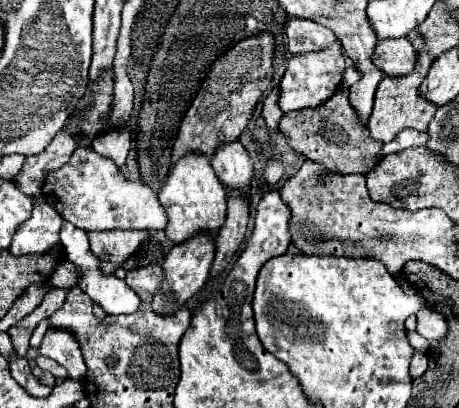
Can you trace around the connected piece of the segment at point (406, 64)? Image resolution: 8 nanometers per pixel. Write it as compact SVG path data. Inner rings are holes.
M406 38L382 40L376 44L372 64L386 76L406 76L416 66L416 52Z

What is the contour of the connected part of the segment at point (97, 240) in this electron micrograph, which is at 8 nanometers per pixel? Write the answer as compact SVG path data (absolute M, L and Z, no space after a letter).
M104 230L96 234L88 234L90 248L100 260L108 260L112 264L122 264L132 254L138 252L142 244L150 240L150 232L144 230Z

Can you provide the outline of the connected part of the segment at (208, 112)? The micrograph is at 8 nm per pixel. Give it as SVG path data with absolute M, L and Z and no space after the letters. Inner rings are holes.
M264 32L238 42L212 64L208 78L204 80L200 92L196 94L192 106L188 108L178 128L170 168L188 152L196 152L212 160L212 150L216 150L220 142L234 142L240 138L242 130L252 118L254 106L258 104L264 90L272 82L272 54L274 54L274 38Z

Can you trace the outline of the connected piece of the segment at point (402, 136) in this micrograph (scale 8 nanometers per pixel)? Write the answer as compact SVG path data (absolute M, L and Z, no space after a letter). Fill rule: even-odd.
M412 128L402 130L402 132L396 134L396 138L394 138L392 142L388 142L388 144L382 146L382 152L380 152L378 160L382 160L382 158L388 156L388 154L406 150L408 146L426 146L426 142L428 142L428 136L426 136L424 132L416 132L416 130L412 130Z

